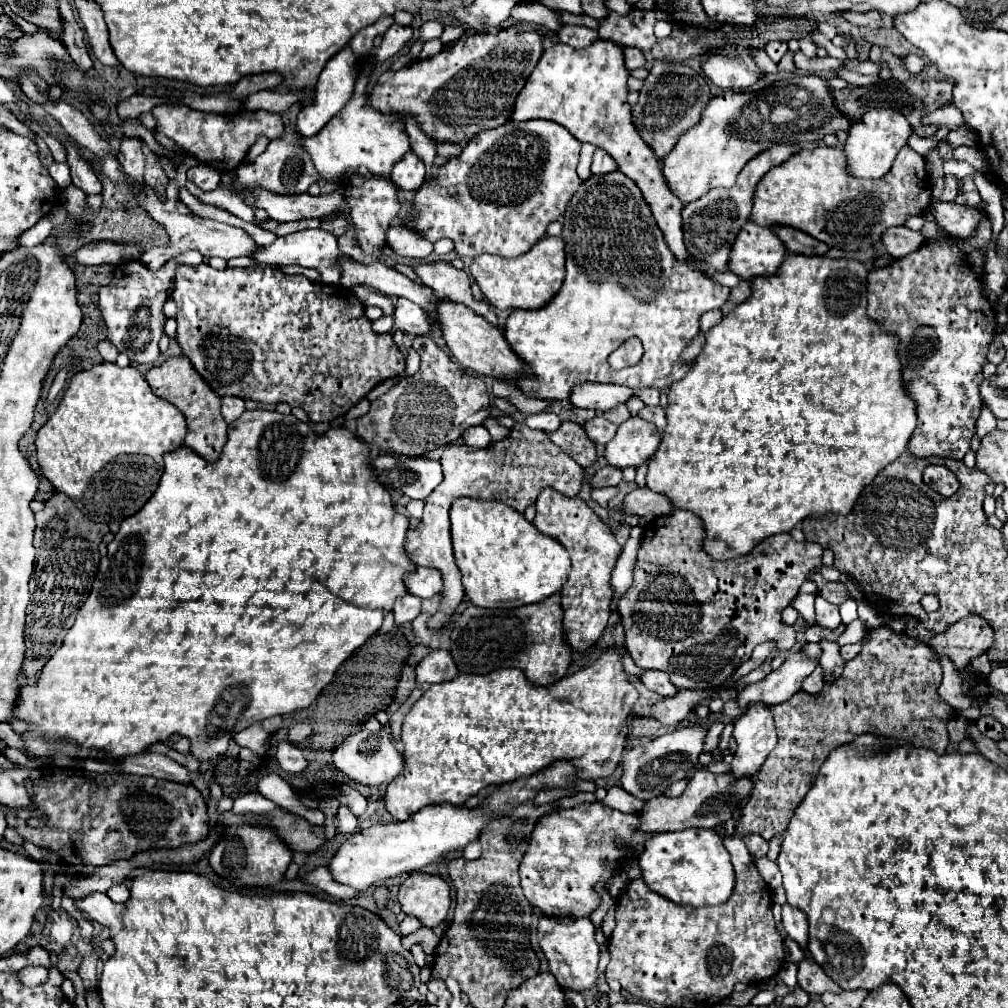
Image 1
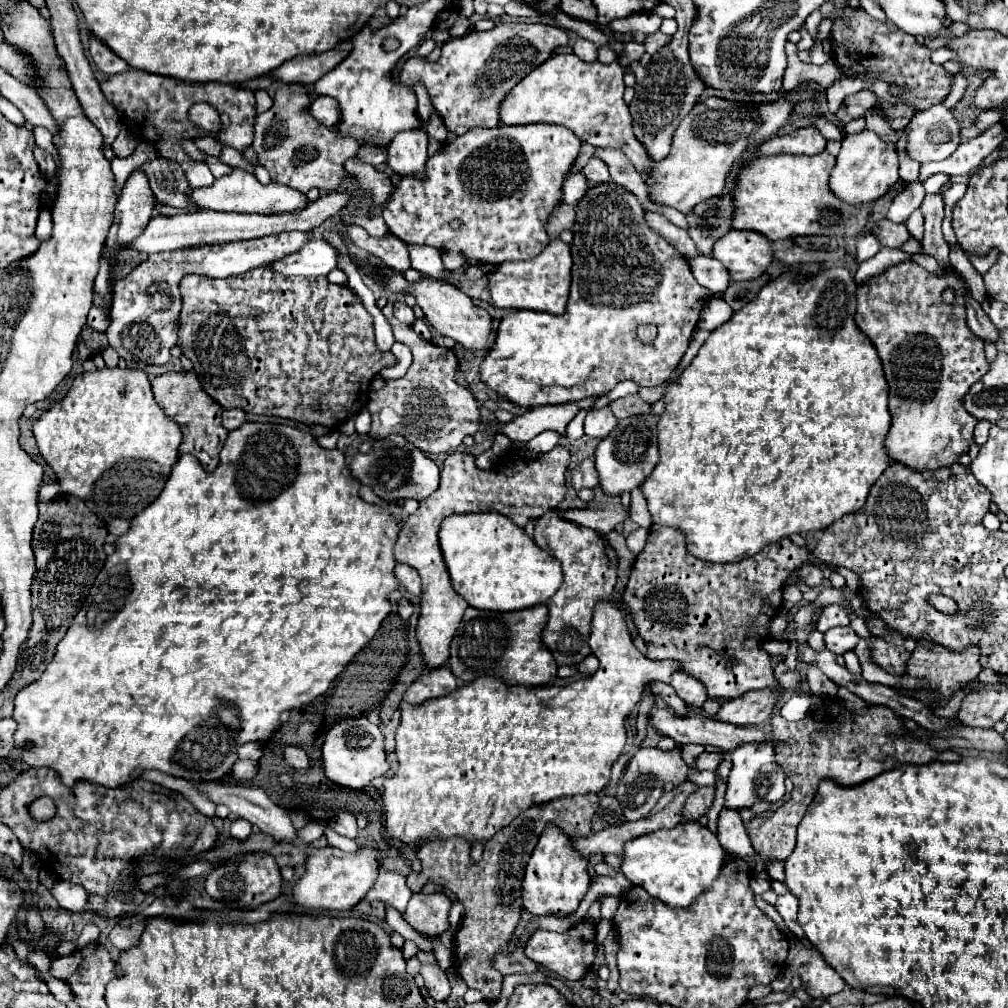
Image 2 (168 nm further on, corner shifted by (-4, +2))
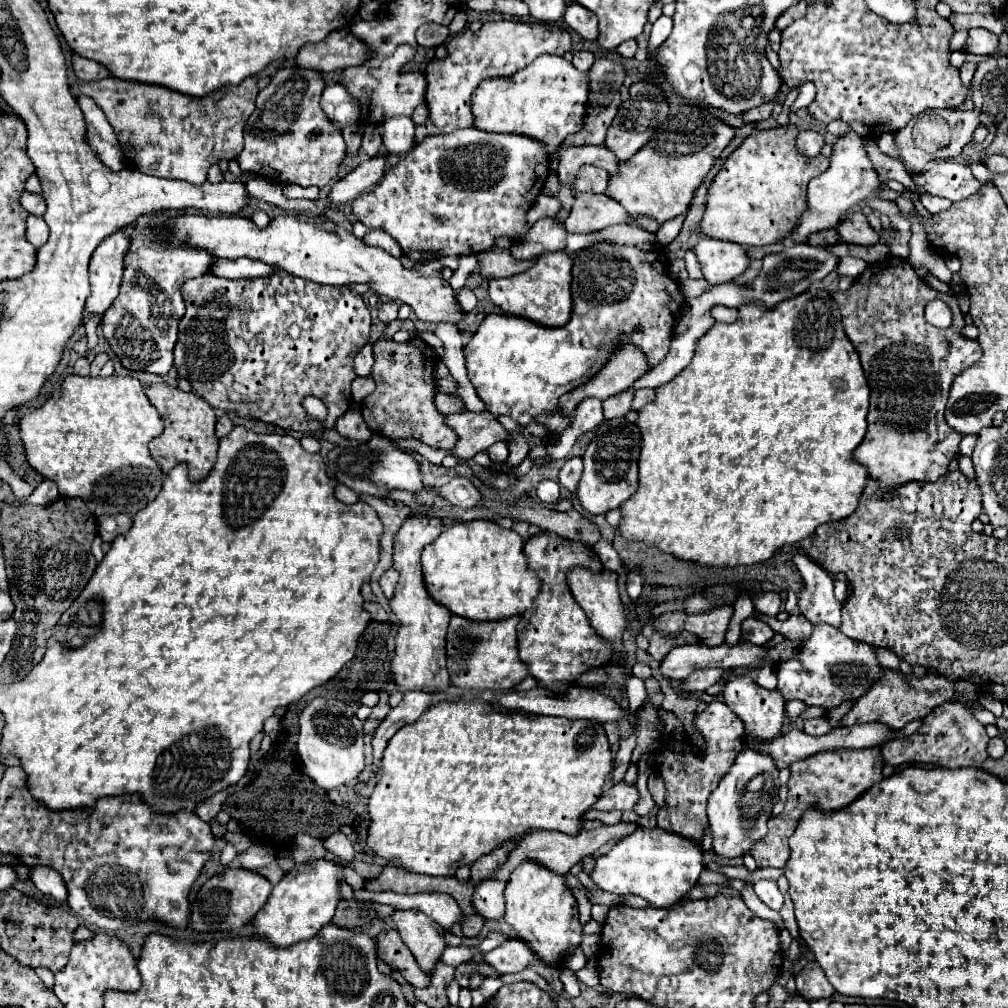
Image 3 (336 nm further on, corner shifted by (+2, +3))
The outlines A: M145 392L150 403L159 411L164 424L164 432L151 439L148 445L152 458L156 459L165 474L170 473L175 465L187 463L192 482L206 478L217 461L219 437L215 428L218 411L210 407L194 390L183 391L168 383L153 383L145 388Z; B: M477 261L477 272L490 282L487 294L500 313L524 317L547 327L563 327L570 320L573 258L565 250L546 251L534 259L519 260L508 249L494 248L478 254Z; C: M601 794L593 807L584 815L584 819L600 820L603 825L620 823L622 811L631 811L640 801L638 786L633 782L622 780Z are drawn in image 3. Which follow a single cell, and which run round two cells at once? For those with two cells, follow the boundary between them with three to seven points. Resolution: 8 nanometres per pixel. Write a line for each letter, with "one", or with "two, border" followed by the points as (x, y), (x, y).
A: one
B: two, border (534, 259), (531, 265), (522, 272), (494, 278), (489, 281)
C: two, border (593, 807), (607, 811), (618, 809), (621, 812)

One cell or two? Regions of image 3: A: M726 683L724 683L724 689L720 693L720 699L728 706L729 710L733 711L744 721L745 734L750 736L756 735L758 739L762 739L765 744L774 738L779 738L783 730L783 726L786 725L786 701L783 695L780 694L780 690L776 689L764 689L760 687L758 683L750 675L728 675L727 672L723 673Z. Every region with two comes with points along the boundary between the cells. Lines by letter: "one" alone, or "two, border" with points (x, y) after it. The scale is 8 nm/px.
A: one

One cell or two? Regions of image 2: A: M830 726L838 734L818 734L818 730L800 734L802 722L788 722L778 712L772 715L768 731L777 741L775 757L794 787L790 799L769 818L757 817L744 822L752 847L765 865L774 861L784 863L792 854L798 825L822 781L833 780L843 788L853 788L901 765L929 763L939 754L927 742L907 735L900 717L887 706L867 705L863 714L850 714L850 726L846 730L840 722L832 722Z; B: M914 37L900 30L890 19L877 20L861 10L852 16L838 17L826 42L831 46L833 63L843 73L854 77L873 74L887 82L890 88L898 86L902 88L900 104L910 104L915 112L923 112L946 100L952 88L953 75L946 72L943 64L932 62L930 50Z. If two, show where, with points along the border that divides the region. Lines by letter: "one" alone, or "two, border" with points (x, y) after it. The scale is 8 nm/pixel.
A: one
B: one

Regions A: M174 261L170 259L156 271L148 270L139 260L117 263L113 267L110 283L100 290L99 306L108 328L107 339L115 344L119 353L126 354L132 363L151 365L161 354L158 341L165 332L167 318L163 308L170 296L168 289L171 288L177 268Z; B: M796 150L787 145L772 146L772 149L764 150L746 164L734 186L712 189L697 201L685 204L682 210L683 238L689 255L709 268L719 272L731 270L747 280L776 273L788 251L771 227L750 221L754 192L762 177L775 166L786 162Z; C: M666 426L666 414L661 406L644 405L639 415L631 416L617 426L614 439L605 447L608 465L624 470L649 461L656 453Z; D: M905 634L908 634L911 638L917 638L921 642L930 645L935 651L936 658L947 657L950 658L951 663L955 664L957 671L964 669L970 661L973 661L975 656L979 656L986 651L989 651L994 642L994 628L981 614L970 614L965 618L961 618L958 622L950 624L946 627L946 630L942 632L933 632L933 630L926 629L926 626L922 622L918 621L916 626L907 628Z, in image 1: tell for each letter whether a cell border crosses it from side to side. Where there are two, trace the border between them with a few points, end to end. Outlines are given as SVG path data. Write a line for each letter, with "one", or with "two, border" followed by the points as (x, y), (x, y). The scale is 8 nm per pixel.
A: one
B: two, border (749, 220), (739, 230), (733, 241), (728, 258), (729, 269)
C: two, border (638, 415), (650, 421), (660, 433)
D: one

